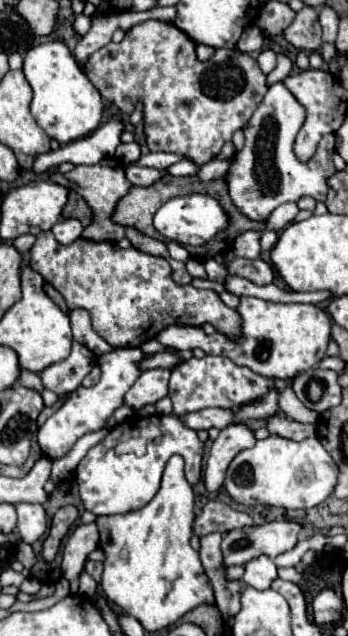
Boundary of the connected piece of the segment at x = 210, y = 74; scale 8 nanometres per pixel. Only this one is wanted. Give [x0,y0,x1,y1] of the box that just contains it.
[85,20,269,164]

